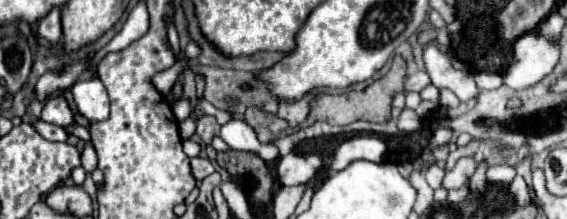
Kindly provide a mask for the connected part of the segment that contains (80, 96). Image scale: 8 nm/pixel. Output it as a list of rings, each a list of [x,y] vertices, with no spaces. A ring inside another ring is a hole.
[[[97,78],[81,80],[72,86],[71,92],[75,108],[81,116],[89,120],[107,120],[110,114],[110,99],[106,88]]]

